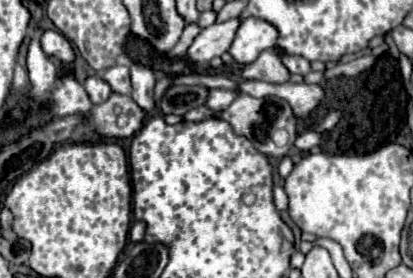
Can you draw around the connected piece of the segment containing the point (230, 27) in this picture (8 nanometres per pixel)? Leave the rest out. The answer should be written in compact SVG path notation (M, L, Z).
M234 18L234 20L228 20L224 24L212 24L212 26L204 28L194 38L190 48L186 50L186 56L196 68L205 69L210 62L210 58L222 56L230 48L238 26L240 26L240 20Z

